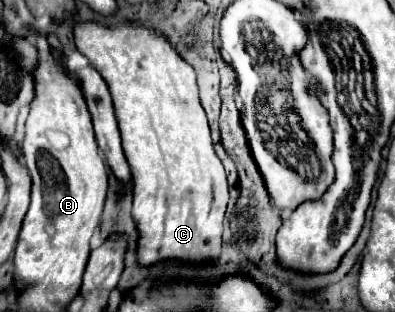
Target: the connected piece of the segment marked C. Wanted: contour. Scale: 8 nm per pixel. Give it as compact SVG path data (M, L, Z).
M78 23L74 25L76 47L88 57L110 87L118 127L122 133L124 155L130 163L134 177L134 207L132 217L140 231L138 261L152 265L160 259L186 259L204 261L216 259L222 247L222 219L228 205L228 183L224 167L214 153L206 113L198 99L198 85L194 69L176 55L172 45L156 31L136 25L100 25Z

